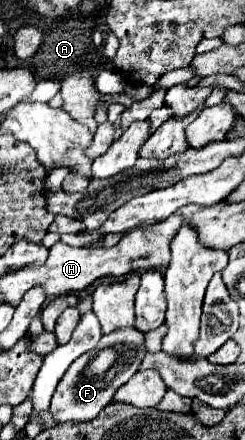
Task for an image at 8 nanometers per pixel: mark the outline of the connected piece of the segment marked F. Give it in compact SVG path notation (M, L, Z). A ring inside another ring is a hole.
M131 328L131 330L117 330L117 334L103 336L99 340L99 344L95 346L95 350L79 356L69 366L69 370L65 372L65 376L59 380L57 390L53 394L53 400L51 400L51 406L49 406L49 412L55 418L55 422L63 424L63 422L89 422L89 420L93 420L111 402L115 390L121 384L125 384L137 372L139 362L143 360L143 354L145 354L143 332L139 332L135 328ZM105 348L113 348L115 350L115 362L109 368L105 368L105 370L99 370L95 366L93 372L91 372L91 368L89 368L91 362Z

